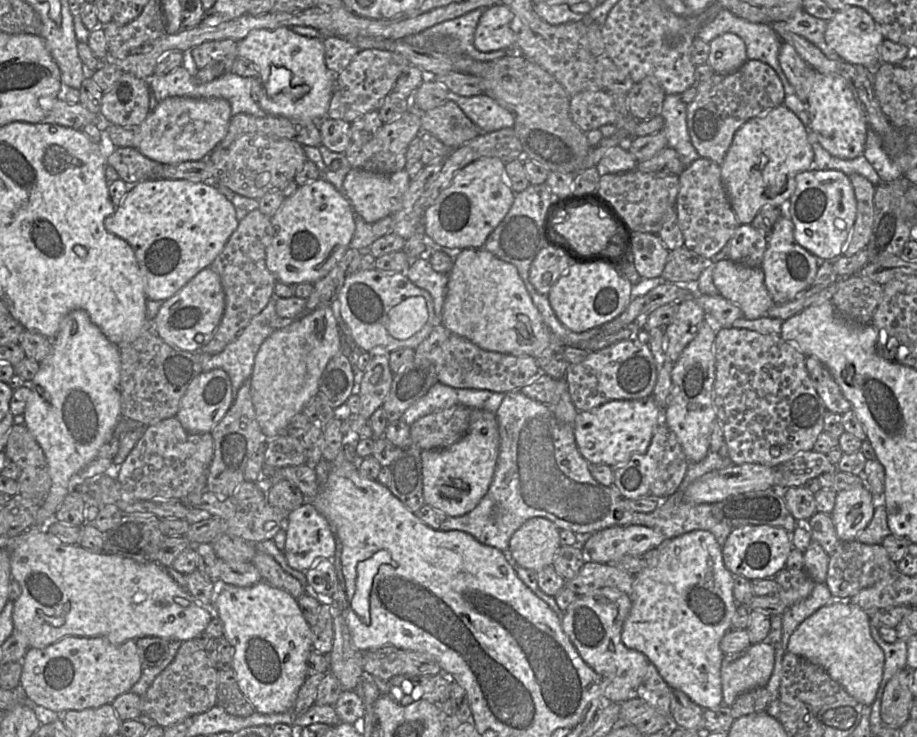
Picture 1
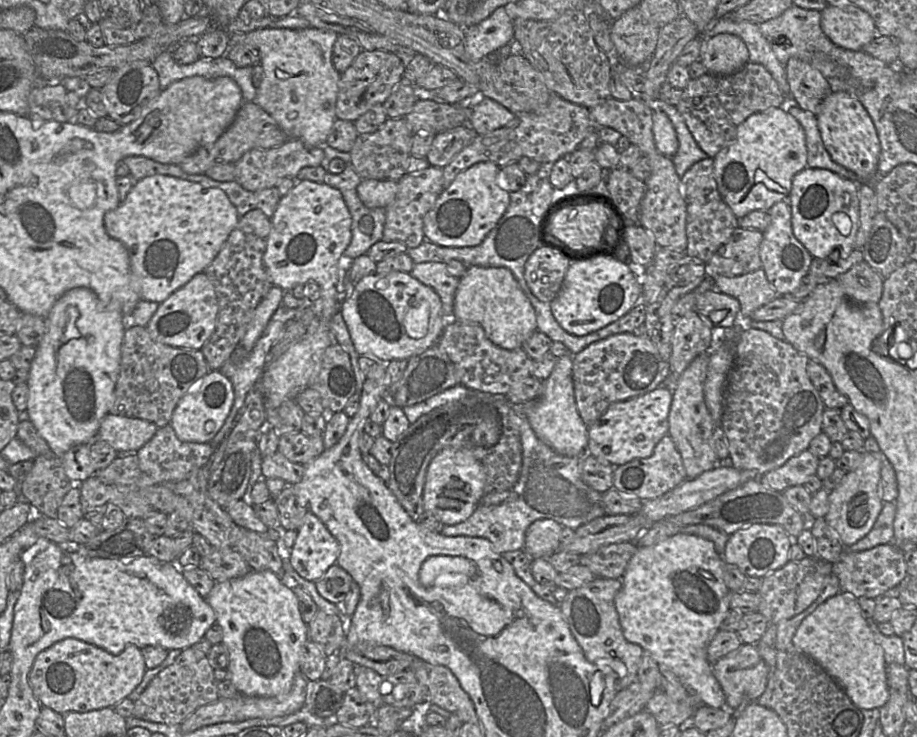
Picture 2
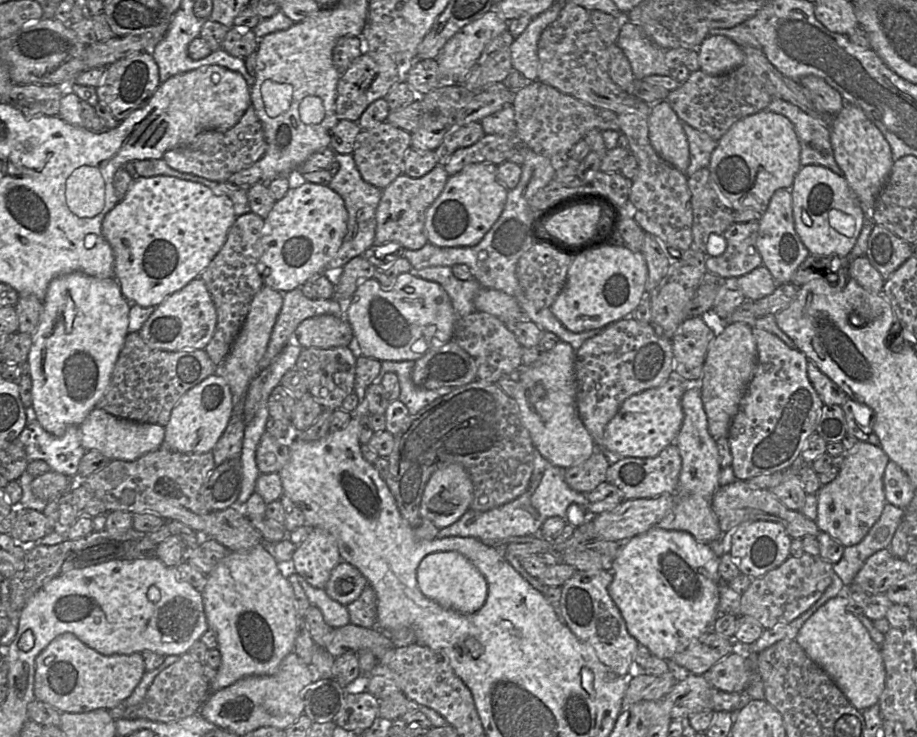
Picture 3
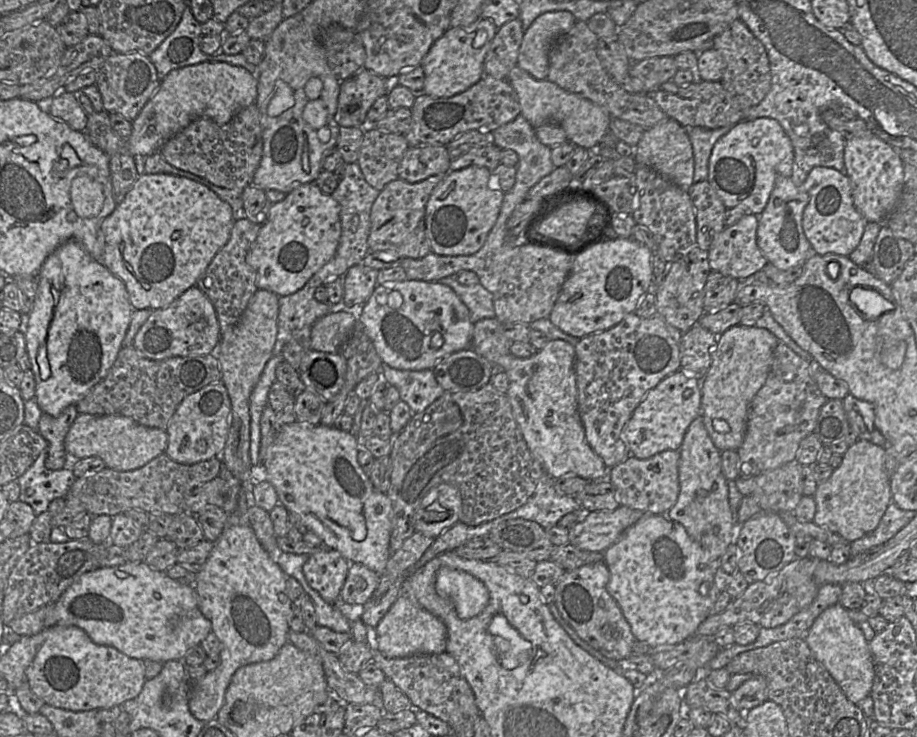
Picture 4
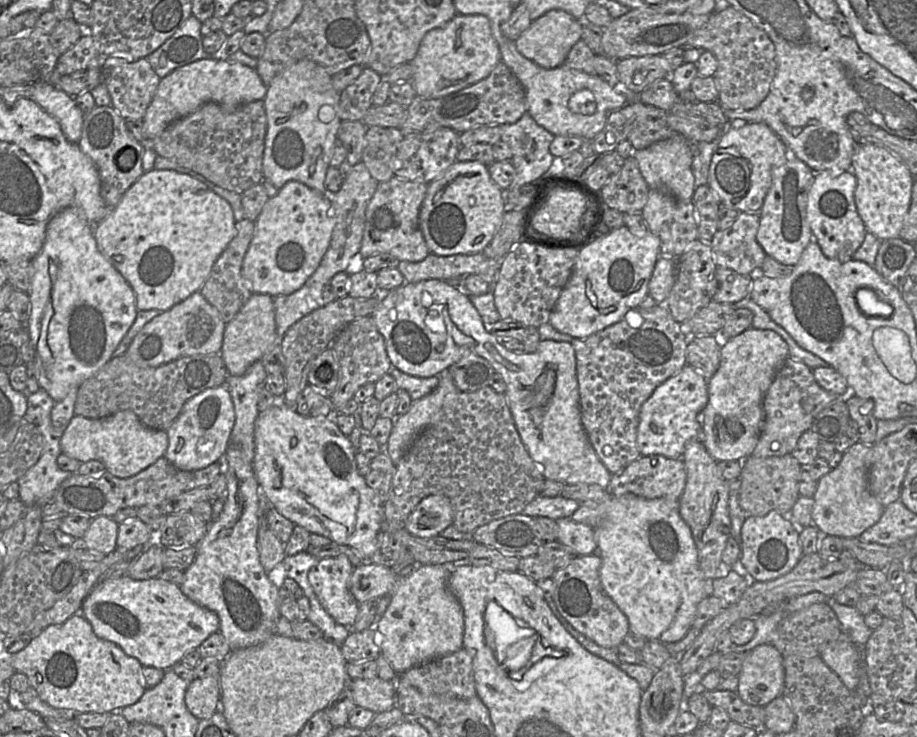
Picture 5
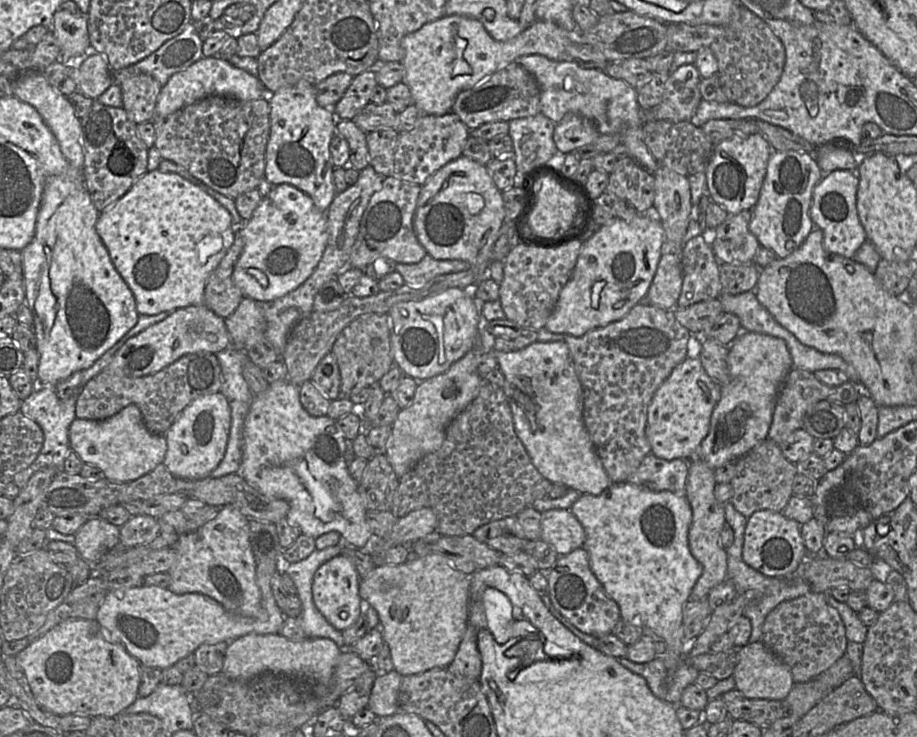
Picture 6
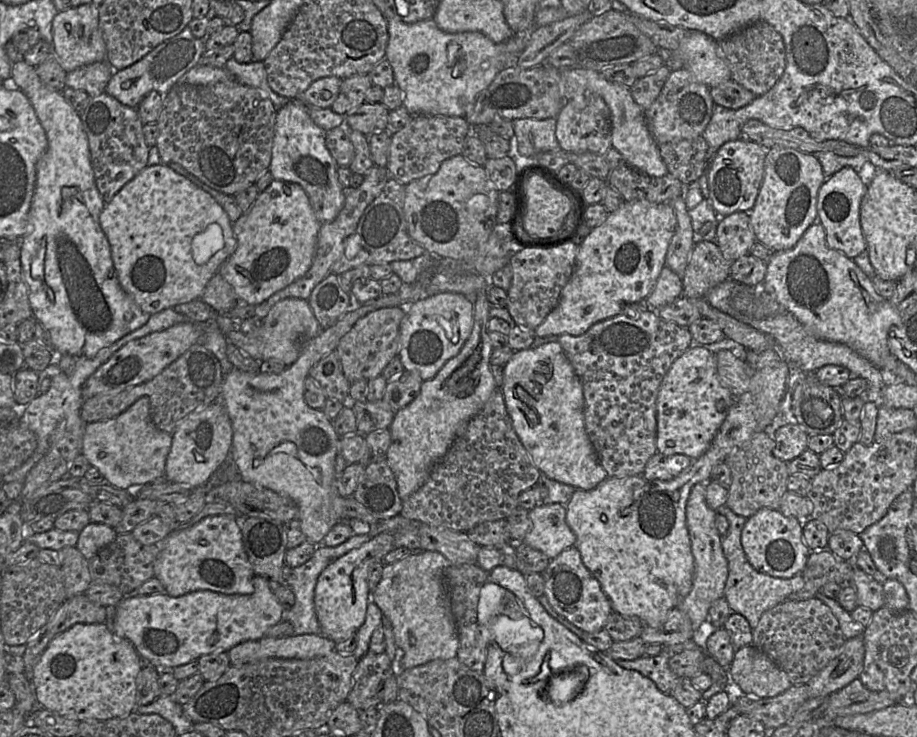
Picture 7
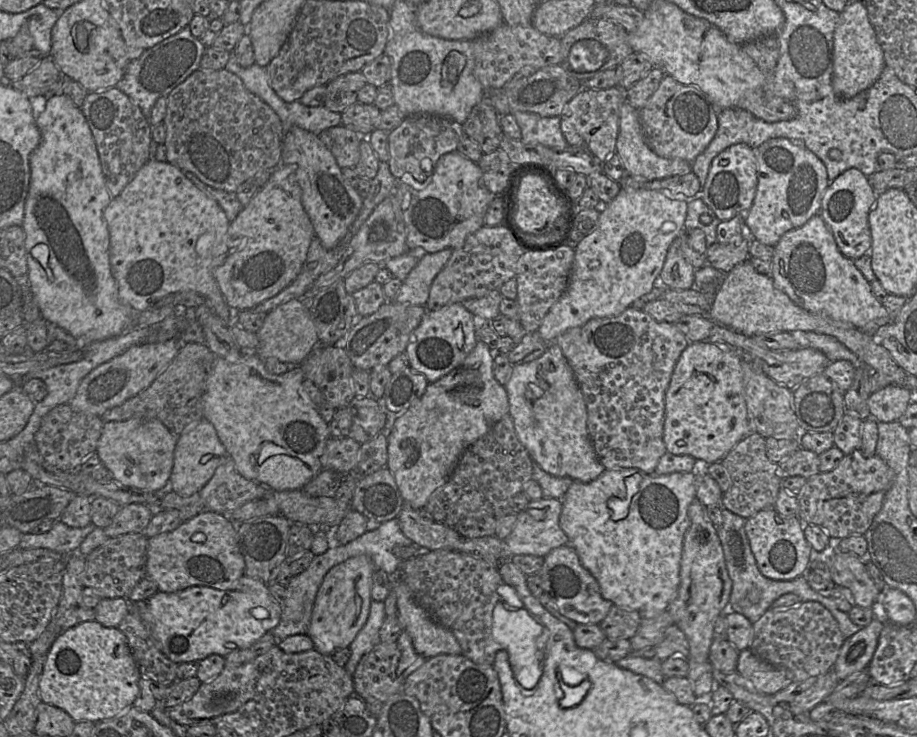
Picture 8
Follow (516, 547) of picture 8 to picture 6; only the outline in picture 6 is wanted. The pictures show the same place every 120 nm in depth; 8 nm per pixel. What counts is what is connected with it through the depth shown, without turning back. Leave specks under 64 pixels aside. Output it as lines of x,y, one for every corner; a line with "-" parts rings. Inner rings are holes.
550,509
541,512
541,540
554,547
559,556
582,548
586,533
570,509

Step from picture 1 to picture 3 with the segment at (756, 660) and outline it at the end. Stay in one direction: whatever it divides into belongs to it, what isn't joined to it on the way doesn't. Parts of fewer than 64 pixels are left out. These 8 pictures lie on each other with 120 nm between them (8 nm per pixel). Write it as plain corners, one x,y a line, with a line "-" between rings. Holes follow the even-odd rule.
732,652
714,664
702,676
717,690
728,693
742,693
750,680
750,672
745,661
744,656

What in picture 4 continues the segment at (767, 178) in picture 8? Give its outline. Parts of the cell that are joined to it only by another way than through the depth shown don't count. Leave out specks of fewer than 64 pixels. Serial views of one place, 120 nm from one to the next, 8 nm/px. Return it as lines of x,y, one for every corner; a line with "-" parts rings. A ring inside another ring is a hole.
778,176
768,203
759,215
757,245
768,263
779,270
803,265
813,252
802,227
803,212
808,202
809,196
802,187
796,186
791,178

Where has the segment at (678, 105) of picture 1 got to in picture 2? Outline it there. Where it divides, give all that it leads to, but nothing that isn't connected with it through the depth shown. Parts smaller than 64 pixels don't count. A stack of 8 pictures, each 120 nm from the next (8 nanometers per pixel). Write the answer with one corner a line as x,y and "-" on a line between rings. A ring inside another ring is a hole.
659,96
659,102
656,103
656,107
654,109
660,109
666,113
675,128
679,147
677,153
671,159
678,176
682,178
682,176
693,164
700,160
706,159
709,156
695,141
686,125
684,118
679,113
676,106
660,101

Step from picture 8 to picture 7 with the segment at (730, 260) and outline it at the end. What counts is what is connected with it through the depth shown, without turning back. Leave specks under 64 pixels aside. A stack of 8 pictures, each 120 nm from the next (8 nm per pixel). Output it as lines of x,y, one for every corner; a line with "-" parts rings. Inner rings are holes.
715,242
695,243
682,279
682,296
688,299
706,297
712,288
729,279
731,263

